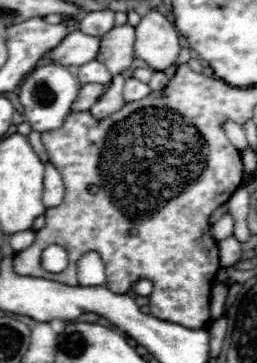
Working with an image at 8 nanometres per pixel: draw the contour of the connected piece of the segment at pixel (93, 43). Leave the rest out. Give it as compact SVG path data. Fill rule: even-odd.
M73 30L43 58L61 66L81 66L85 62L91 62L97 56L97 52L99 52L99 38Z

